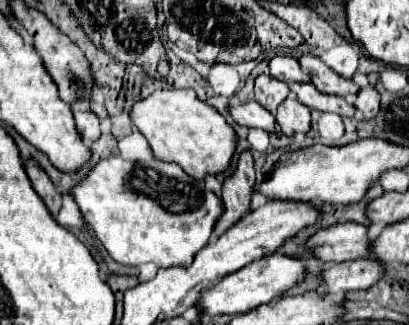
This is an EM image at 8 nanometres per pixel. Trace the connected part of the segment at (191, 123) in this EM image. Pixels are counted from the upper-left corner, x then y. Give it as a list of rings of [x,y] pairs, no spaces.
[[[156,90],[132,106],[130,120],[148,140],[158,160],[180,164],[196,180],[202,180],[206,174],[224,172],[236,150],[232,126],[212,106],[204,104],[194,90]]]

